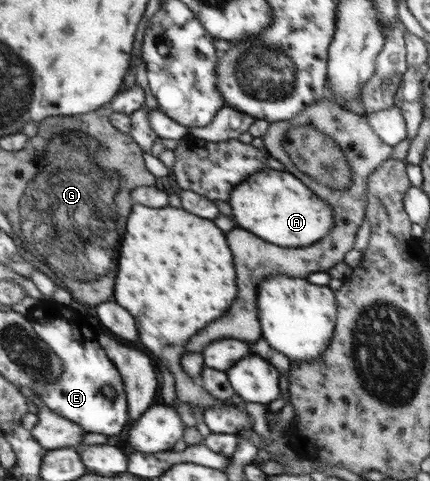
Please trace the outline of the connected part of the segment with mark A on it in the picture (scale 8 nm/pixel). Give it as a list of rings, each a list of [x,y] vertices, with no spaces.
[[[261,170],[259,174],[255,174],[255,178],[239,184],[231,192],[229,202],[237,222],[243,228],[259,234],[267,242],[285,248],[311,246],[319,242],[333,226],[331,210],[327,208],[327,204],[297,176],[281,170]]]

